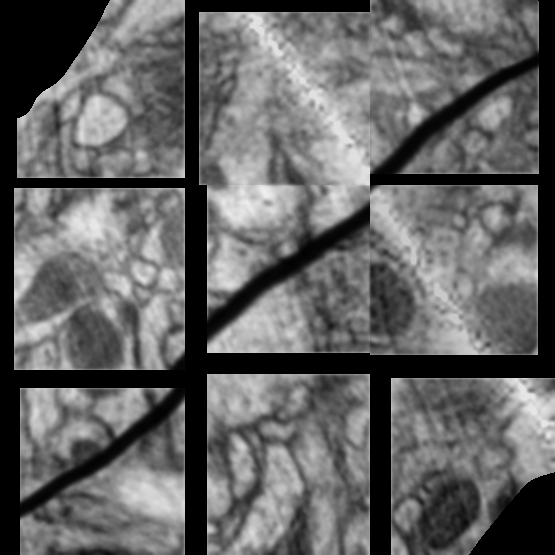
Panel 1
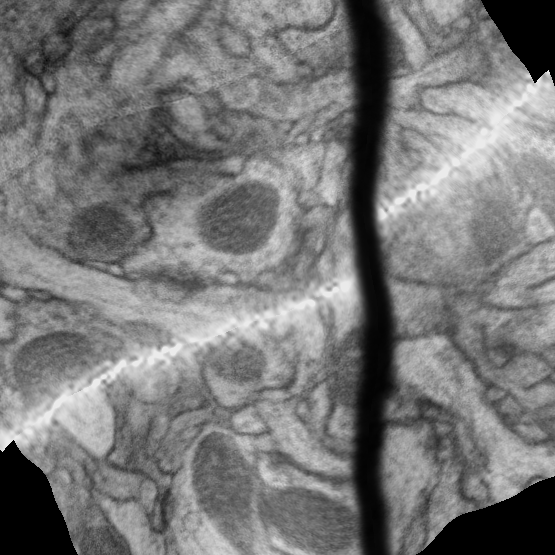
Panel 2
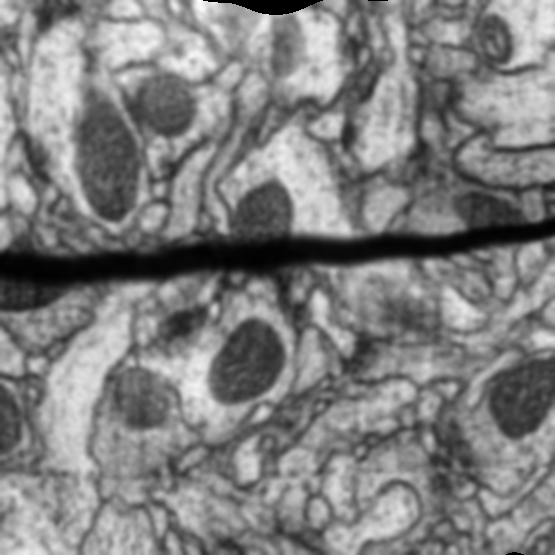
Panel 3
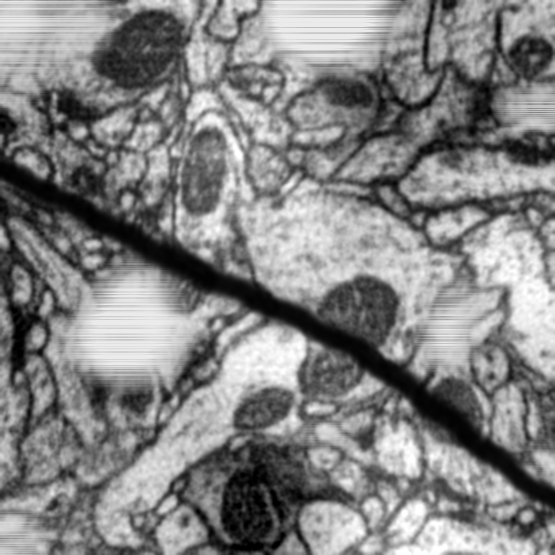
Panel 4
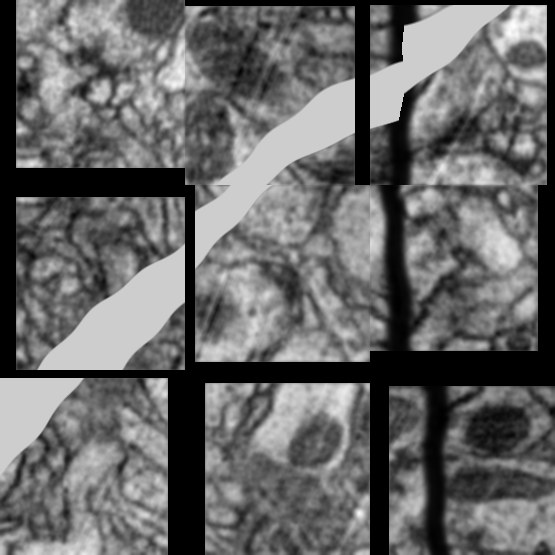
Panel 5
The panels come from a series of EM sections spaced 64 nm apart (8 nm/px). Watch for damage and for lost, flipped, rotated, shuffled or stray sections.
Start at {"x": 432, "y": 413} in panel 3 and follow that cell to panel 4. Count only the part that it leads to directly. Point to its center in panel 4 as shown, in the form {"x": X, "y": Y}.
{"x": 144, "y": 136}

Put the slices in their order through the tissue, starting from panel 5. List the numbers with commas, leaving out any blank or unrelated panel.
5, 1, 4, 2, 3

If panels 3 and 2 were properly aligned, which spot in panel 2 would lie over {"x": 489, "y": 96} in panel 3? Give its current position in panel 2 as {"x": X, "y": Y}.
{"x": 544, "y": 333}

